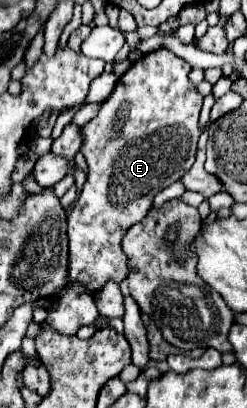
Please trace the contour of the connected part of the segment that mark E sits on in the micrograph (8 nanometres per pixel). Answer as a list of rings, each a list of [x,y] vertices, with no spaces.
[[[158,49],[146,53],[142,59],[132,63],[132,67],[118,79],[112,95],[102,103],[100,113],[82,127],[84,145],[82,153],[88,163],[88,179],[80,197],[76,199],[68,215],[68,239],[70,239],[70,281],[80,281],[92,293],[100,291],[108,279],[120,283],[126,275],[126,255],[120,241],[126,229],[146,217],[152,207],[152,199],[182,179],[182,175],[192,167],[196,159],[196,145],[200,137],[200,109],[202,97],[194,85],[188,81],[192,67],[168,49]]]

